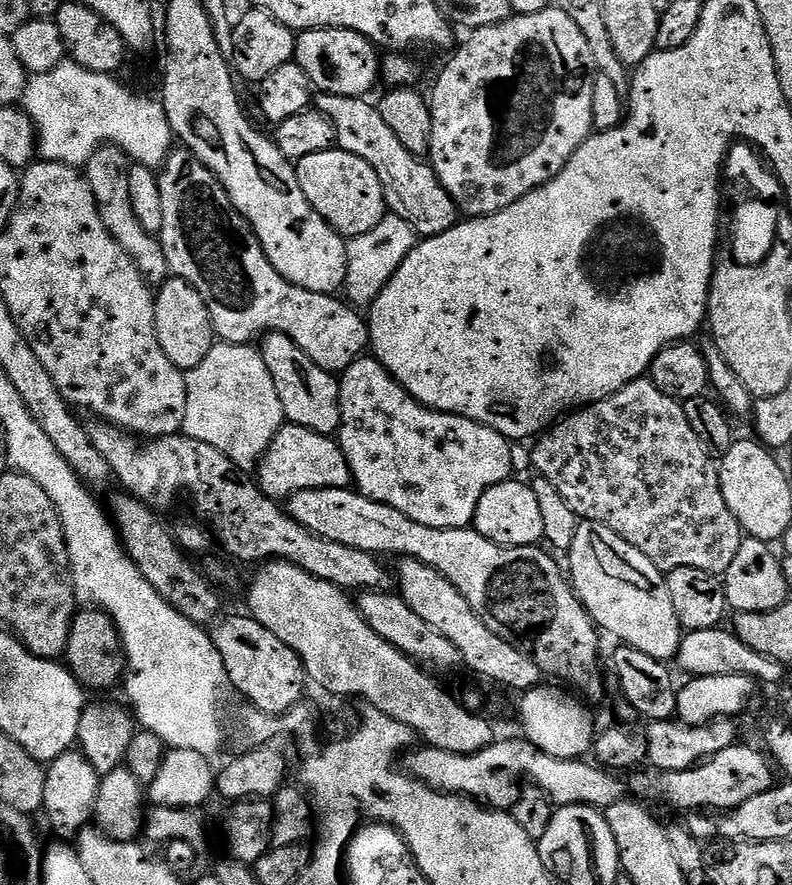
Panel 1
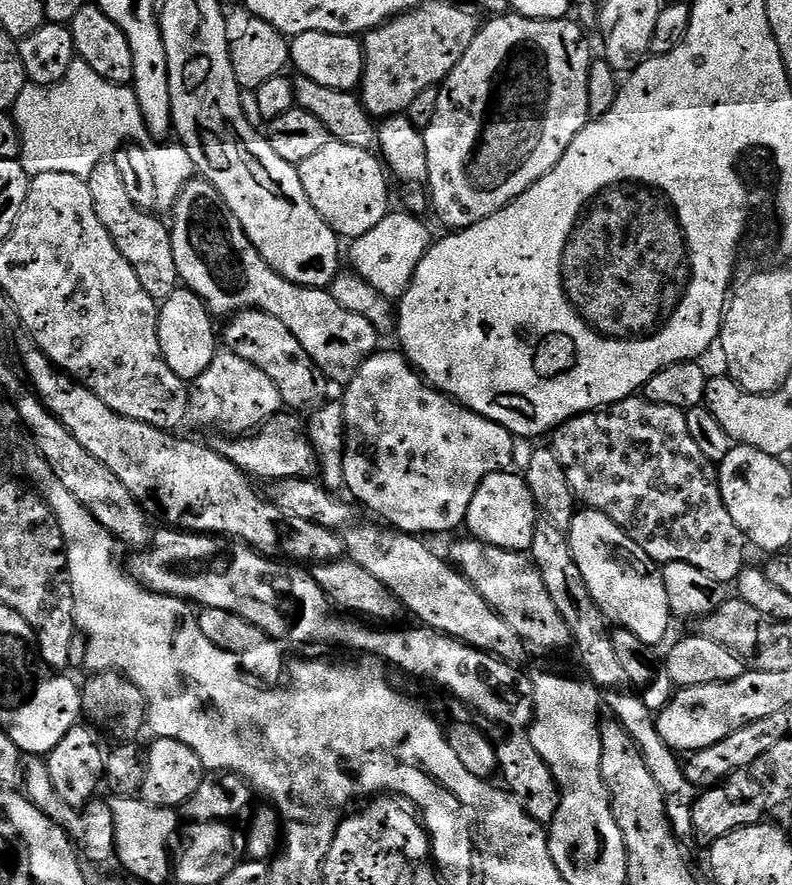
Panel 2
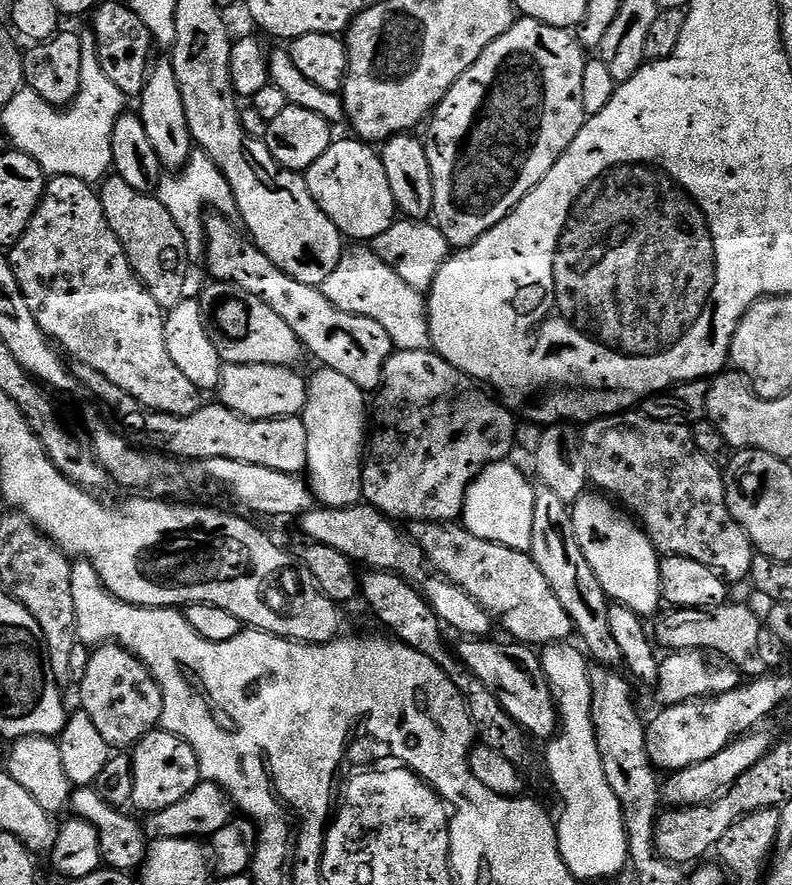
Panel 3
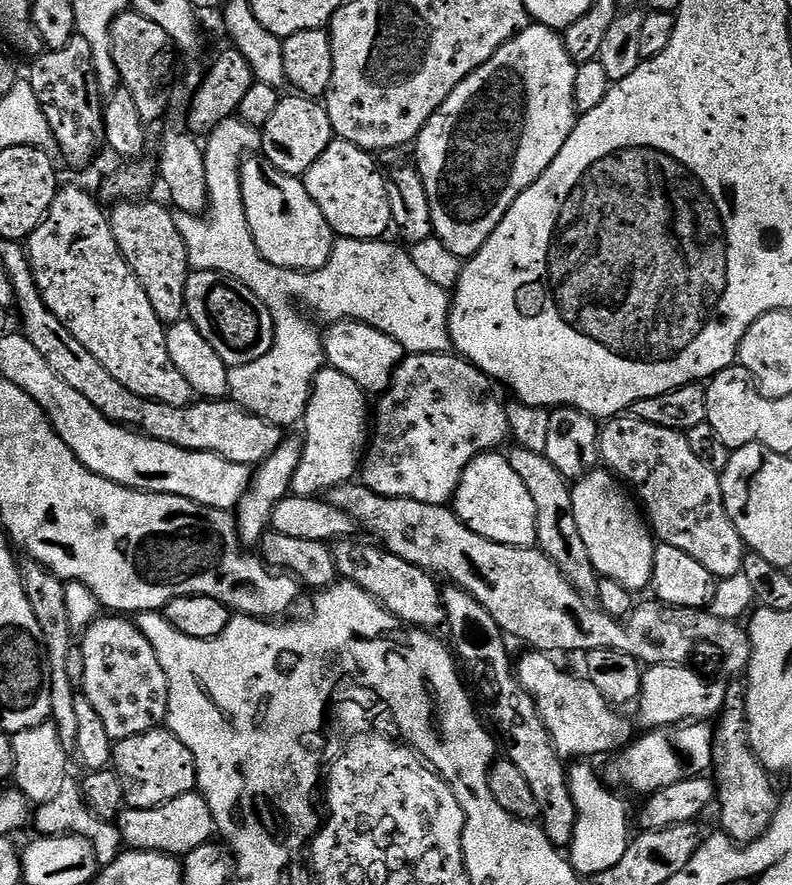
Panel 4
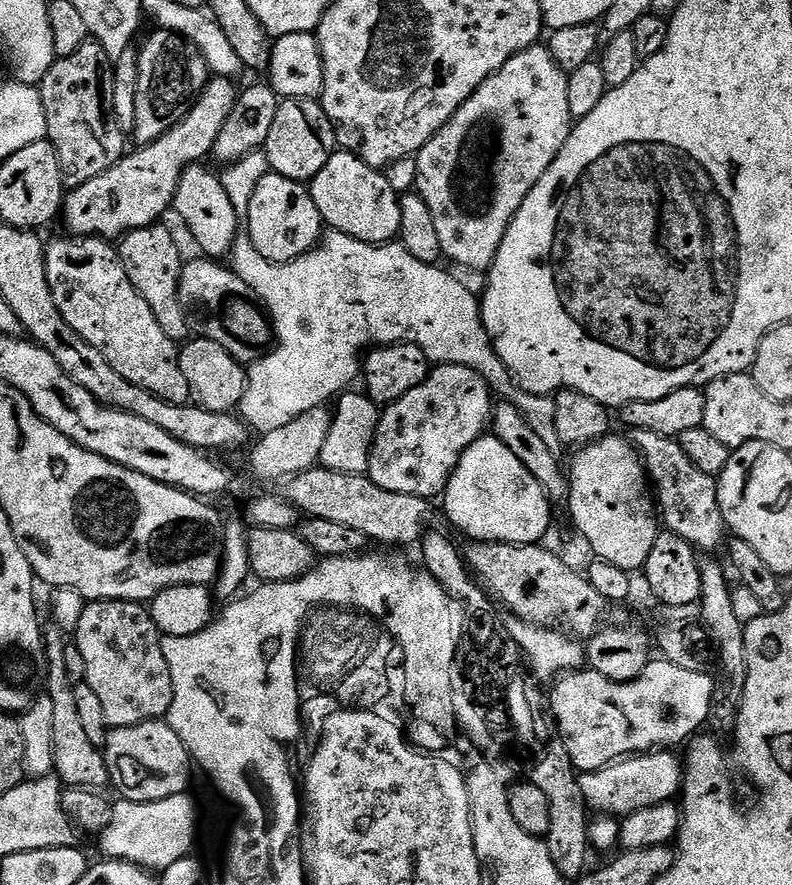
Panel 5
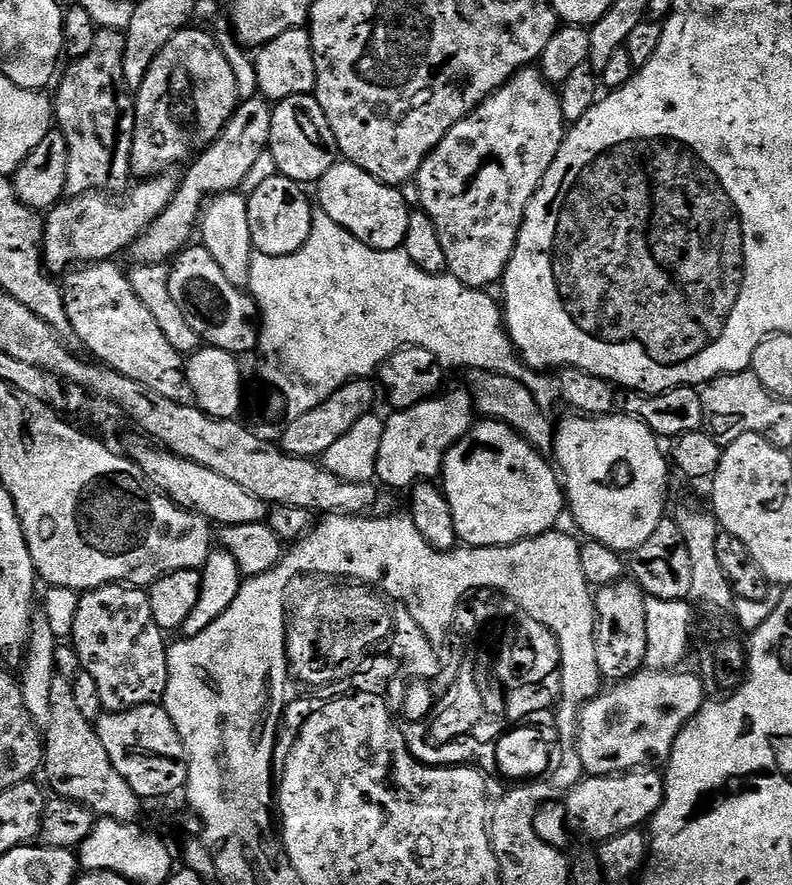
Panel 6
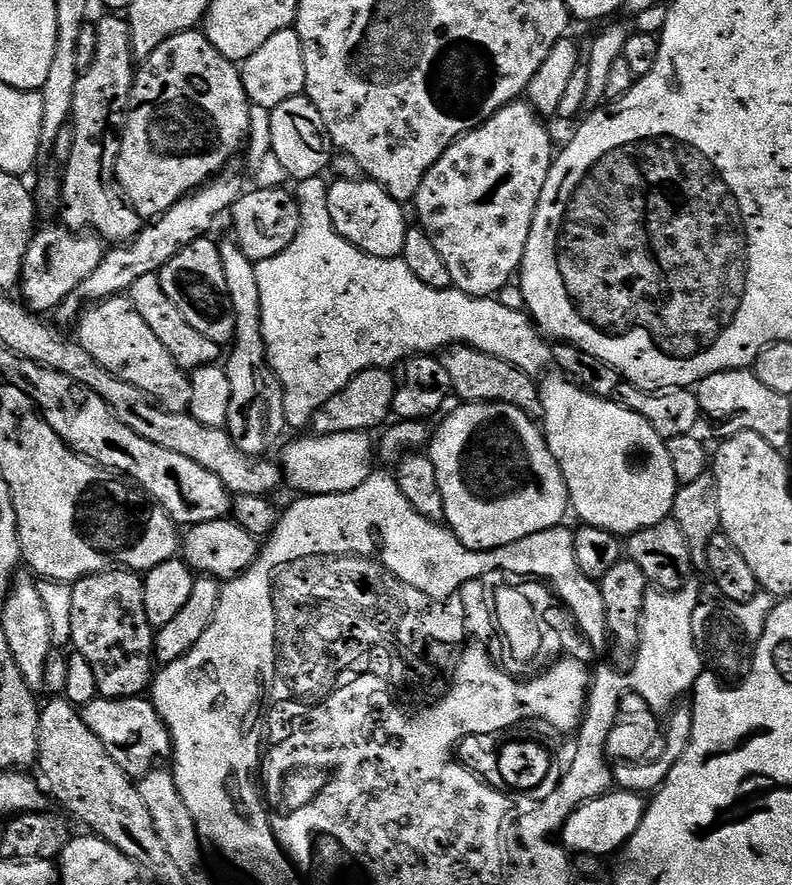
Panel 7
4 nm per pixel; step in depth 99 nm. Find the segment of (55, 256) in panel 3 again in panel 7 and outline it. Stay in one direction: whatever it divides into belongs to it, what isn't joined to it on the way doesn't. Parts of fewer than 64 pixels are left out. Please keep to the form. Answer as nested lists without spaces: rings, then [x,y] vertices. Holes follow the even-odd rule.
[[[127,295],[112,296],[108,300],[93,303],[79,317],[80,345],[110,374],[146,390],[158,404],[171,412],[188,412],[192,382],[189,373],[174,362],[170,350],[158,340],[158,334],[146,324],[146,318],[132,305]]]

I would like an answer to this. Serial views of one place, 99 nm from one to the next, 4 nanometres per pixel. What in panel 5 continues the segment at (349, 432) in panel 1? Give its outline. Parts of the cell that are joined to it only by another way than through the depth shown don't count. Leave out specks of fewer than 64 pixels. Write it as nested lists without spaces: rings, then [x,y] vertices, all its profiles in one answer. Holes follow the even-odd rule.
[[[435,365],[428,377],[410,390],[410,394],[402,394],[402,398],[381,411],[366,475],[382,486],[382,490],[394,490],[394,494],[414,494],[431,501],[432,496],[439,497],[447,488],[452,471],[458,466],[464,451],[489,431],[493,415],[494,393],[482,374],[466,366]]]

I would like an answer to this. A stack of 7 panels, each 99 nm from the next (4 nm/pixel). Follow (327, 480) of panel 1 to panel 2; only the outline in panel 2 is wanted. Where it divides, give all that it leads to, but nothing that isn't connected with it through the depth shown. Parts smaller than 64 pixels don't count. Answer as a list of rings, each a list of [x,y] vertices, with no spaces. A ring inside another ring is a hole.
[[[281,410],[265,420],[262,427],[251,434],[215,441],[216,452],[234,462],[234,466],[238,466],[249,478],[255,478],[257,481],[275,482],[286,478],[315,477],[318,472],[316,447],[312,444],[312,437],[308,434],[305,421],[300,421],[296,416],[299,415]]]

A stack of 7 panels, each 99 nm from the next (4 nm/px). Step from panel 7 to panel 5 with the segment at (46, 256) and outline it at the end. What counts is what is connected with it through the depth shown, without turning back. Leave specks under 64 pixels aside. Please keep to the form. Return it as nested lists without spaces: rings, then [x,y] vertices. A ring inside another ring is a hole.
[[[212,76],[196,103],[166,134],[162,134],[153,144],[137,147],[137,152],[129,151],[106,174],[98,174],[98,178],[90,178],[90,182],[82,182],[82,186],[71,189],[65,195],[62,209],[62,221],[73,236],[99,236],[109,242],[145,228],[151,224],[163,221],[164,215],[173,207],[178,182],[182,178],[184,169],[192,164],[207,161],[207,156],[213,155],[212,147],[218,142],[218,134],[222,134],[222,126],[226,126],[226,118],[230,118],[230,110],[234,110],[234,102],[238,95],[233,81],[227,76]]]

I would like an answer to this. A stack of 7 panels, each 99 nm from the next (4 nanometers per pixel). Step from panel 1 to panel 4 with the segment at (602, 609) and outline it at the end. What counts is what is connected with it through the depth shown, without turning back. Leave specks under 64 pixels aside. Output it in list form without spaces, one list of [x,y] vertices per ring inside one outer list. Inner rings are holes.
[[[597,470],[572,484],[572,501],[574,522],[578,522],[578,534],[582,534],[594,570],[603,579],[626,586],[633,594],[647,589],[652,583],[657,541],[629,489],[611,472]]]

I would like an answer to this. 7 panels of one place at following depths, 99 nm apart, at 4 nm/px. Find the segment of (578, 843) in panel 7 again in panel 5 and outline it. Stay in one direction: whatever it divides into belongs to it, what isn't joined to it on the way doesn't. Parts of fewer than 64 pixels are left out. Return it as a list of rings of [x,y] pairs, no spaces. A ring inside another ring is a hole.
[[[657,749],[648,753],[639,753],[632,757],[625,757],[598,771],[590,771],[579,775],[580,790],[588,806],[601,815],[608,815],[613,818],[623,818],[641,809],[658,805],[662,802],[671,801],[672,796],[681,791],[684,782],[684,765],[681,757],[675,756],[675,751]]]

